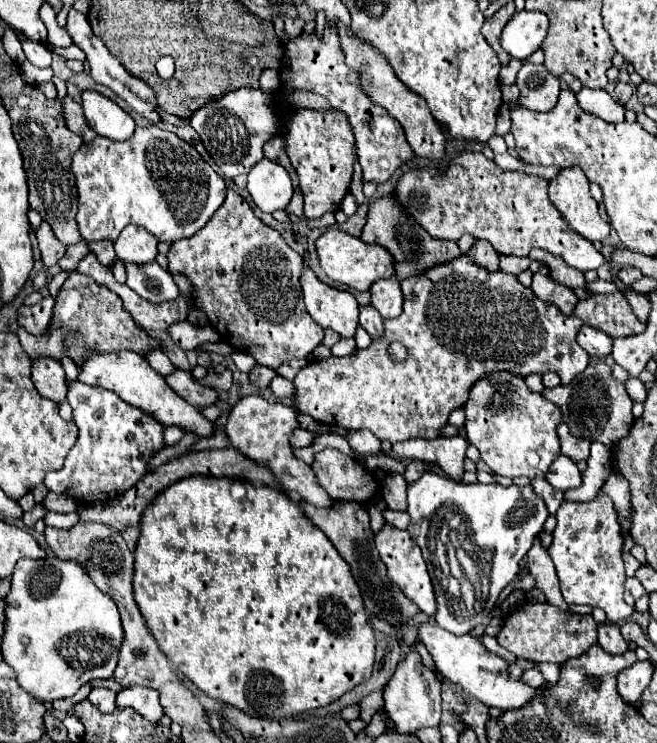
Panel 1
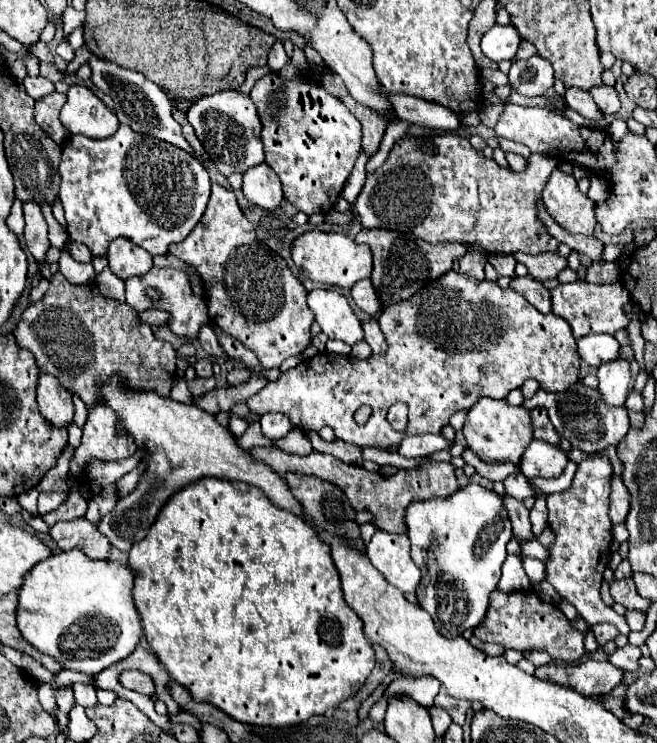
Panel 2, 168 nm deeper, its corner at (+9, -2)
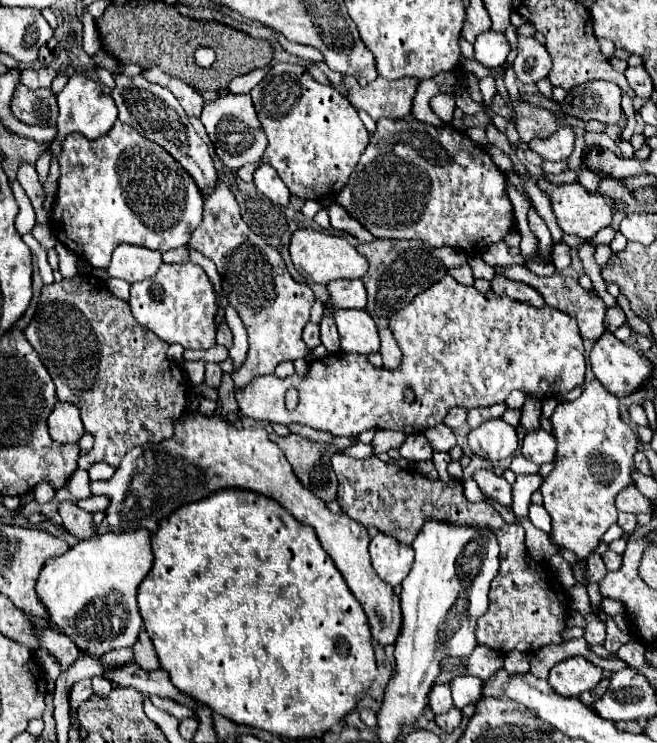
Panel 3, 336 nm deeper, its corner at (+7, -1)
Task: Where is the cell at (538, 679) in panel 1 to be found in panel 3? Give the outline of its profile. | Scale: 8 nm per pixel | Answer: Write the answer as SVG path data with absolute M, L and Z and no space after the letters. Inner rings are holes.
M582 656L562 660L550 668L548 684L560 696L578 696L592 690L602 678L602 670Z

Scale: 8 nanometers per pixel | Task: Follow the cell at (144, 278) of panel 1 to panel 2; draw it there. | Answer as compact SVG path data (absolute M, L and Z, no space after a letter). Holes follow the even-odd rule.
M152 267L146 275L128 277L126 279L126 303L134 311L138 311L138 313L146 311L146 309L168 311L172 315L170 321L168 321L168 327L176 335L188 337L188 339L196 339L200 325L208 323L208 313L206 313L204 297L202 295L194 295L190 291L188 275L184 271L178 271L178 269L158 269L158 267Z

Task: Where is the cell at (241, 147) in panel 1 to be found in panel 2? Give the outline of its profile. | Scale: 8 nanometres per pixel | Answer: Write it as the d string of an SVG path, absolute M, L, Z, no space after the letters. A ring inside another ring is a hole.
M238 89L220 91L198 99L186 111L186 115L188 115L188 123L196 131L196 137L204 145L208 157L224 177L230 177L232 173L244 173L246 169L260 165L264 161L262 137L260 137L262 123L250 95L240 93Z

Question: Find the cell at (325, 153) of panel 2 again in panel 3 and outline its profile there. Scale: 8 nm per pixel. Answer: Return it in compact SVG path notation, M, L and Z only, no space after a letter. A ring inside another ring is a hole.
M276 64L260 84L252 88L250 96L268 136L268 148L262 162L276 168L292 196L320 200L322 196L332 194L334 184L336 192L338 188L344 188L370 138L358 112L344 94L316 82L300 64Z

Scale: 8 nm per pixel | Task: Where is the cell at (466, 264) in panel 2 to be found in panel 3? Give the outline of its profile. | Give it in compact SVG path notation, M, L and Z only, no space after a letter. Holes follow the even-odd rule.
M458 266L458 268L450 268L448 272L456 282L464 284L464 286L472 286L474 284L474 278L472 278L472 270L470 266Z

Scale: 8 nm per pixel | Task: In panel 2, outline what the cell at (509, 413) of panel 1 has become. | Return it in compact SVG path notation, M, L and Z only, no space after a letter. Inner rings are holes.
M480 397L478 403L468 409L466 423L462 427L468 449L486 463L514 463L520 465L520 459L530 445L532 437L532 413L522 405L510 405L506 399Z

